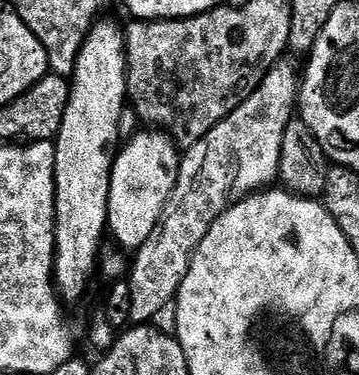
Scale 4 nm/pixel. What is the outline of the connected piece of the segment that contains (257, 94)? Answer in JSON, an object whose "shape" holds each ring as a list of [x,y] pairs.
{"shape":[[[275,63],[266,70],[265,77],[254,90],[233,109],[225,119],[216,123],[200,140],[185,150],[178,167],[178,178],[174,180],[174,189],[166,206],[162,208],[161,222],[154,228],[152,235],[137,250],[136,267],[128,273],[130,282],[128,288],[130,299],[128,302],[128,317],[134,323],[146,323],[157,318],[161,309],[167,308],[178,292],[182,276],[190,265],[190,255],[194,248],[202,242],[210,224],[215,221],[228,206],[243,197],[259,191],[265,191],[279,180],[280,147],[282,136],[287,125],[290,124],[296,113],[296,98],[300,93],[300,81],[294,77],[294,69],[290,65]]]}

